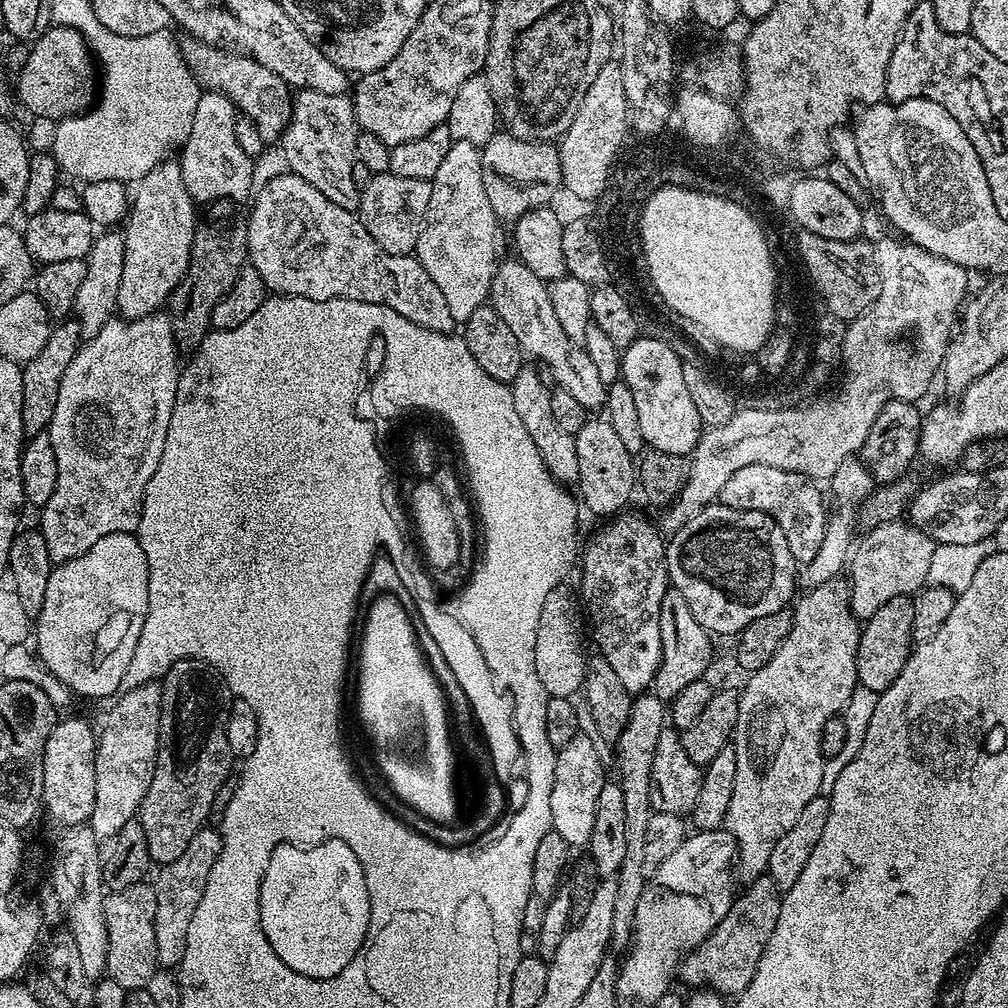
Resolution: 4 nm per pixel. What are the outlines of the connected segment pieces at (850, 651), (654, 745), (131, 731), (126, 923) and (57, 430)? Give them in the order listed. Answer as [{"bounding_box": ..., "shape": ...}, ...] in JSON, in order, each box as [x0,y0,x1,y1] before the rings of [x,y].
[{"bounding_box":[723,578,862,882],"shape":[[[835,578],[808,588],[805,593],[795,601],[790,634],[786,634],[774,658],[770,658],[762,670],[751,673],[744,688],[739,689],[738,722],[730,741],[738,771],[734,774],[734,794],[730,794],[730,810],[726,810],[723,827],[736,840],[738,876],[744,882],[757,880],[767,873],[770,854],[778,838],[798,822],[798,814],[802,814],[806,802],[820,795],[826,761],[822,754],[822,726],[826,726],[826,718],[843,713],[858,687],[856,659],[862,624],[852,613],[847,583]]]},{"bounding_box":[611,694,666,949],"shape":[[[640,694],[632,701],[629,720],[614,745],[614,769],[618,783],[622,786],[622,807],[626,809],[626,858],[622,858],[620,871],[614,879],[618,894],[614,894],[614,926],[612,927],[611,947],[627,949],[632,943],[634,918],[638,910],[638,898],[647,884],[650,869],[644,863],[646,850],[646,825],[652,817],[650,802],[650,770],[654,766],[654,750],[658,750],[658,738],[666,726],[666,704],[655,694]]]},{"bounding_box":[90,682,162,838],"shape":[[[149,682],[120,692],[111,701],[104,725],[98,728],[94,758],[94,810],[90,830],[98,838],[111,838],[139,813],[140,803],[150,790],[158,758],[162,687]]]},{"bounding_box":[104,882,158,990],"shape":[[[141,882],[117,892],[109,891],[104,898],[104,917],[108,935],[107,975],[125,990],[148,988],[152,975],[158,972],[154,942],[155,887],[151,883]]]},{"bounding_box":[38,314,182,564],"shape":[[[153,314],[143,316],[137,320],[113,318],[107,320],[98,330],[96,336],[91,337],[76,353],[76,357],[66,366],[66,374],[62,374],[62,382],[58,386],[58,403],[54,405],[54,418],[46,429],[50,442],[54,446],[54,458],[58,458],[58,486],[54,486],[54,494],[50,494],[50,502],[42,506],[44,512],[40,516],[38,531],[46,538],[46,550],[50,550],[50,558],[56,564],[64,564],[67,560],[78,558],[98,542],[98,538],[106,538],[106,534],[119,532],[135,533],[140,515],[142,502],[146,494],[146,482],[150,482],[150,474],[158,470],[158,461],[162,458],[162,446],[166,446],[166,430],[170,430],[170,414],[174,410],[176,387],[180,381],[182,360],[179,360],[176,339],[172,333],[172,322],[167,315]]]}]

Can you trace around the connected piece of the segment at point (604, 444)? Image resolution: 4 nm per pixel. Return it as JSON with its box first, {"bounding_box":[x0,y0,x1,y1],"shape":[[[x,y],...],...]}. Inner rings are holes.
{"bounding_box":[575,418,638,518],"shape":[[[589,418],[575,437],[578,450],[576,484],[580,488],[578,496],[583,507],[588,507],[596,516],[608,516],[604,518],[623,513],[629,507],[628,499],[632,496],[632,487],[635,489],[638,484],[638,468],[634,457],[626,450],[622,438],[618,438],[614,426],[606,418]]]}

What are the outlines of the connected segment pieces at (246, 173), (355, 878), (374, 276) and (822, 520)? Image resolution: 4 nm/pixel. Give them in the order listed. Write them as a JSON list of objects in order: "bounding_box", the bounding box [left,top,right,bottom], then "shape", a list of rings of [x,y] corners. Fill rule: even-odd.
[{"bounding_box":[178,90,253,202],"shape":[[[208,90],[198,98],[198,106],[194,110],[194,122],[190,122],[190,134],[184,139],[178,152],[180,155],[178,163],[188,192],[204,190],[210,186],[210,190],[216,192],[232,192],[232,202],[234,202],[234,194],[240,192],[247,197],[253,191],[253,157],[244,153],[242,146],[238,146],[238,138],[234,138],[234,122],[237,115],[236,105],[221,92]],[[202,180],[210,180],[210,182],[202,182]]]},{"bounding_box":[259,839,370,980],"shape":[[[341,839],[319,841],[314,845],[279,844],[271,852],[263,876],[259,898],[259,920],[267,941],[278,958],[296,973],[325,980],[344,970],[363,947],[370,916],[366,874],[358,856]]]},{"bounding_box":[246,170,458,333],"shape":[[[287,170],[281,176],[272,176],[255,193],[256,201],[252,204],[252,213],[246,219],[248,230],[247,263],[262,278],[269,293],[277,296],[297,296],[298,298],[314,298],[315,300],[353,300],[378,304],[389,313],[402,314],[402,318],[410,318],[418,326],[435,332],[451,333],[458,321],[450,314],[446,306],[446,298],[434,278],[426,274],[426,270],[415,255],[390,254],[370,238],[366,226],[360,221],[356,212],[346,210],[342,206],[334,206],[322,190],[310,186],[306,178],[294,175]]]},{"bounding_box":[719,466,828,565],"shape":[[[742,466],[742,470],[737,470],[731,478],[726,481],[726,486],[719,494],[719,503],[737,508],[745,512],[746,510],[758,510],[770,514],[778,526],[782,526],[782,534],[786,534],[786,546],[790,546],[790,554],[794,554],[797,565],[809,564],[818,554],[822,547],[822,534],[826,534],[828,525],[828,512],[824,508],[824,496],[816,489],[817,481],[801,473],[794,473],[790,470],[774,469],[773,466]]]}]

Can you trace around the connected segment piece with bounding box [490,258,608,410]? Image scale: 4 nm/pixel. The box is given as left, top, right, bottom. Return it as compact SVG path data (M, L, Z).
M519 258L501 259L496 265L490 307L506 322L506 327L518 338L518 346L533 361L550 366L554 373L556 387L566 390L577 402L589 410L603 409L608 398L608 388L604 385L597 367L590 360L583 344L575 344L567 336L566 330L554 315L554 305L550 303L548 284L538 278L538 274L522 263Z

